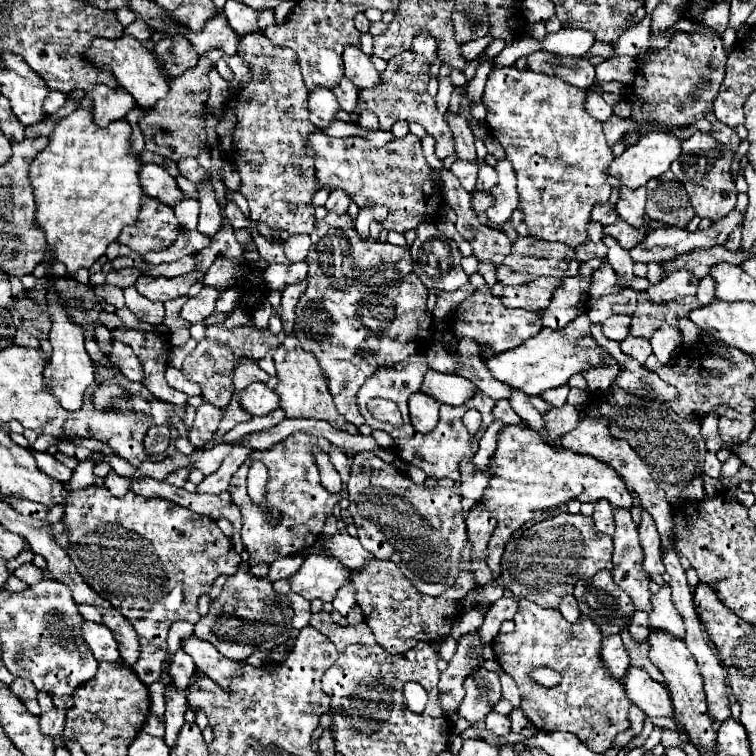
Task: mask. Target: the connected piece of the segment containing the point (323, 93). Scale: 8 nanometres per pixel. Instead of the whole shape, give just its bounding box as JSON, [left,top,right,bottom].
[308,89,338,129]

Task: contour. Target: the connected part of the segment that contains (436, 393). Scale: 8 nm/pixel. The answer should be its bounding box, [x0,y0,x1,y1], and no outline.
[420,369,478,405]

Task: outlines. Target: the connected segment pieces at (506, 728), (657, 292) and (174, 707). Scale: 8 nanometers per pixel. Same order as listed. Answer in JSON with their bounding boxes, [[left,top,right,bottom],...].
[[486,713,510,735],[644,269,698,303],[164,679,186,747]]

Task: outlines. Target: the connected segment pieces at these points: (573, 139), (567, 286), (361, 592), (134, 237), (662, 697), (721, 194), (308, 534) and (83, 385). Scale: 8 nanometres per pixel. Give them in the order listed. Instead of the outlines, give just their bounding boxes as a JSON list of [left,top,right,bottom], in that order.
[[482,67,614,249],[542,277,592,331],[352,543,474,653],[118,197,180,255],[624,667,674,719],[672,131,736,219],[230,433,350,577],[44,289,94,411]]

